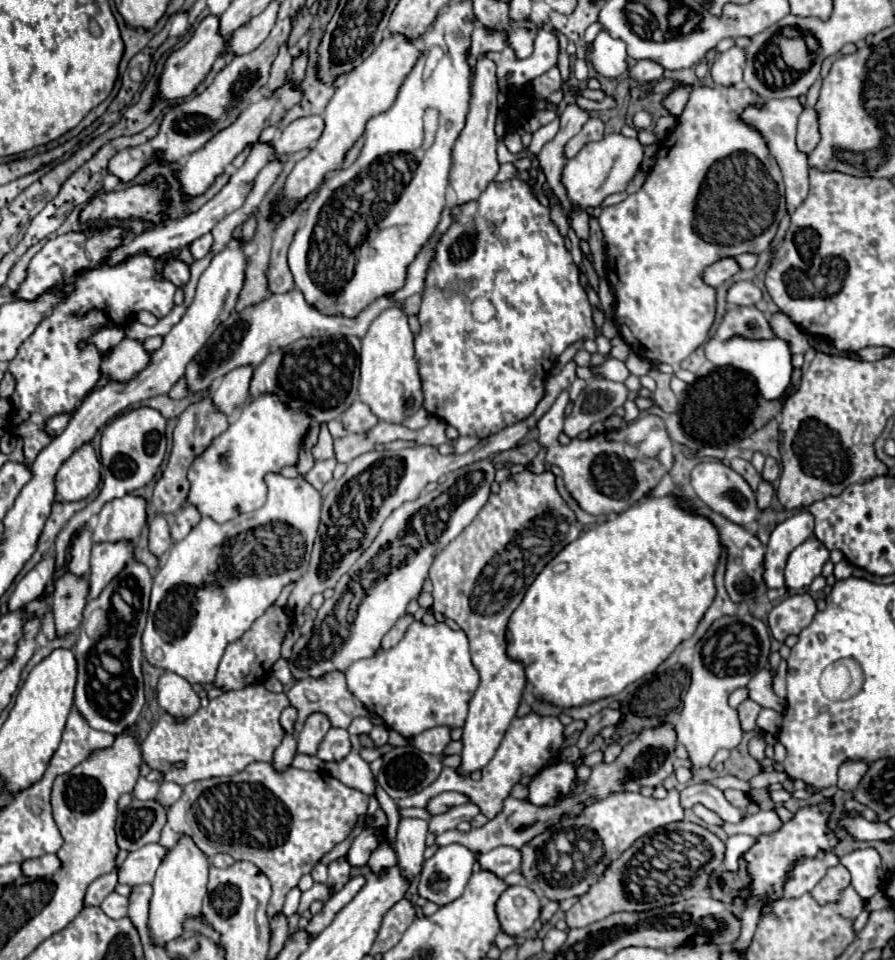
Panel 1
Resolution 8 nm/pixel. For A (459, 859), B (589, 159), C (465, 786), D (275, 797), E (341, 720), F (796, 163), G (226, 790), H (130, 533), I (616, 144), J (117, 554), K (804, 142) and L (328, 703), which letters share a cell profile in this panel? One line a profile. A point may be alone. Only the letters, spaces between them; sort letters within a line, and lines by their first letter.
A
B I
C
D G
E L
F
H
J
K

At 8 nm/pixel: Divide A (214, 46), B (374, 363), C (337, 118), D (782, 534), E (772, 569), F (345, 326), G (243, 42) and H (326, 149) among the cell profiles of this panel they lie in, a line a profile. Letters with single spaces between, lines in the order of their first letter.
A
B
C H
D E
F
G

